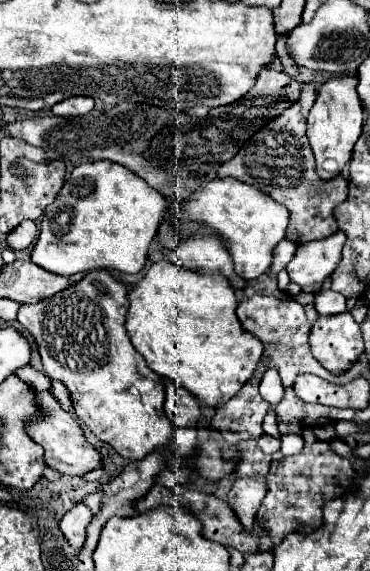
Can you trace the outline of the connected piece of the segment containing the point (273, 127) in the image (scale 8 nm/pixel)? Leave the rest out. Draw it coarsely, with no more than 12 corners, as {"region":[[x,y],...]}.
{"region":[[316,94],[268,122],[218,170],[290,212],[286,238],[322,240],[348,194],[314,170],[306,114]]}

